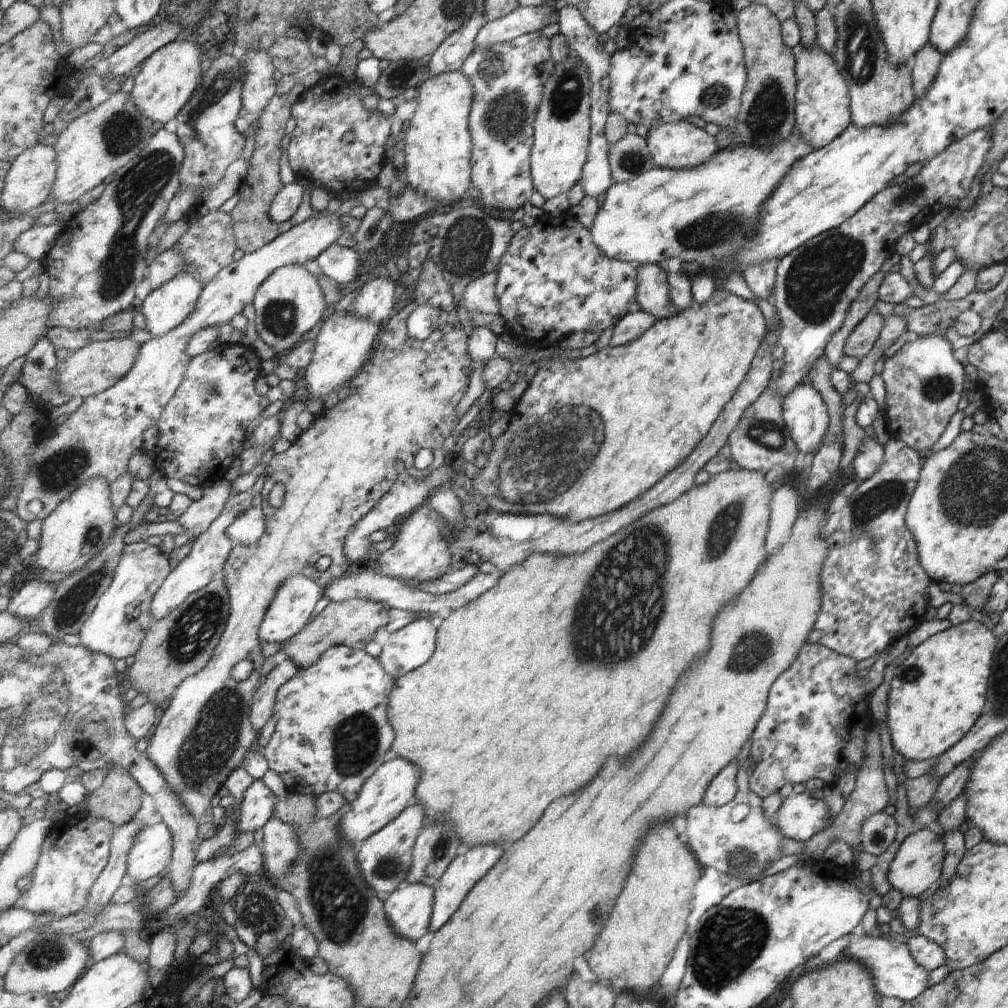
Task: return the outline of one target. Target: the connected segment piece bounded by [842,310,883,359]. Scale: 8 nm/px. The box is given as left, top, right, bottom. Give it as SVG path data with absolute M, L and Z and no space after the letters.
M875 310L869 311L848 334L842 348L844 356L863 358L876 341L882 324L883 316Z

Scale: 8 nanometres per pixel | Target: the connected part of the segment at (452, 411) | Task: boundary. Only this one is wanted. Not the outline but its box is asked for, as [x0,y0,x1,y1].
[146,254,475,841]

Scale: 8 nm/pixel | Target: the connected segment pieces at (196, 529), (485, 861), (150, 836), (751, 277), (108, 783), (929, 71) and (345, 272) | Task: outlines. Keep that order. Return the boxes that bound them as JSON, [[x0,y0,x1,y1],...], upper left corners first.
[[177,479,232,538],[430,844,504,934],[127,824,174,883],[740,259,777,299],[87,765,144,832],[910,42,941,97],[316,244,364,284]]

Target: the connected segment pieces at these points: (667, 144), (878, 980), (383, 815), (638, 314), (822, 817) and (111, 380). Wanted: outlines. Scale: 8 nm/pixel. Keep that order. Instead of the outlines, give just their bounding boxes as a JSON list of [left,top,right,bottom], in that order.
[[647,120,719,168],[840,935,928,1002],[339,755,422,844],[609,308,657,347],[771,792,828,842],[58,338,142,399]]

